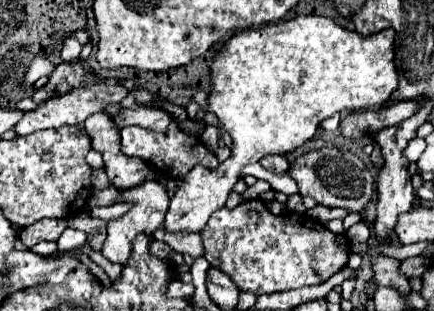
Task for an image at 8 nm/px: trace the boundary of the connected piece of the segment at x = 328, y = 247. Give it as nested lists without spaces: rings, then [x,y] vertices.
[[[261,199],[243,201],[235,209],[219,209],[207,221],[207,227],[201,231],[205,259],[211,267],[219,267],[223,273],[231,277],[231,281],[239,287],[239,291],[251,291],[255,295],[275,293],[275,291],[289,291],[299,289],[305,285],[319,285],[327,281],[331,275],[341,271],[349,261],[349,241],[345,235],[335,235],[321,221],[297,213],[281,213],[273,215]]]

